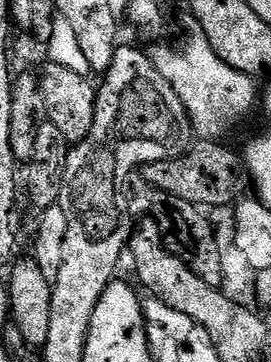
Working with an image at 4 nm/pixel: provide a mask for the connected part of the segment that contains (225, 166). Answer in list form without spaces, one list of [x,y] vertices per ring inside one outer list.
[[[198,139],[188,152],[176,156],[174,160],[141,165],[139,175],[150,184],[150,189],[183,198],[183,202],[191,202],[206,209],[221,208],[229,203],[232,205],[240,201],[248,193],[245,191],[251,188],[242,157],[238,153],[236,156],[221,140]]]

